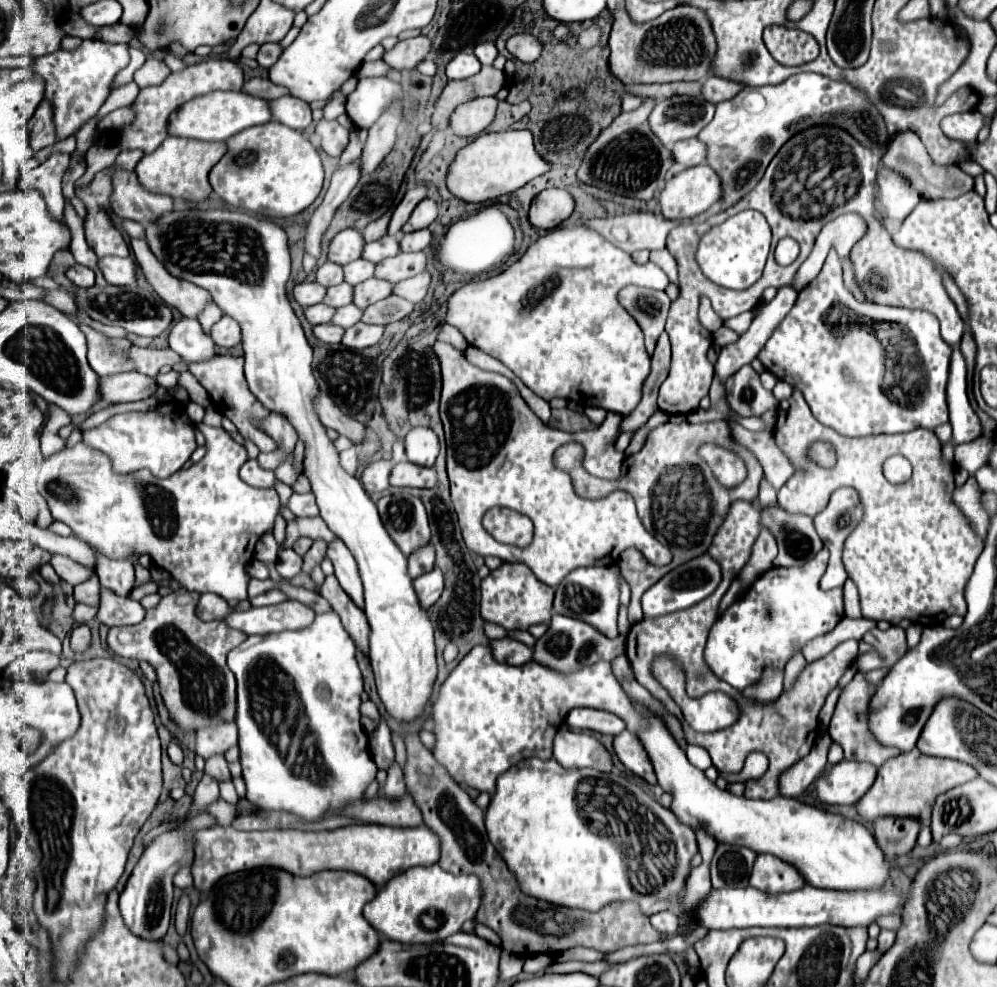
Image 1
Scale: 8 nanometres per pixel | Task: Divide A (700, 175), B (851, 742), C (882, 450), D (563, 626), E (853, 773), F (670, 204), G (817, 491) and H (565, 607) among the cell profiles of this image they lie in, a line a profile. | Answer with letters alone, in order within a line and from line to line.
A F
B
C G
D
E
H

